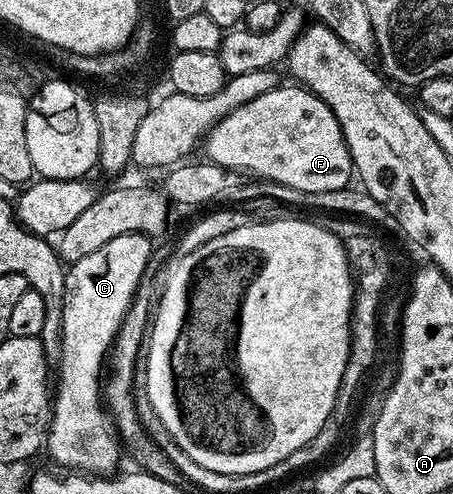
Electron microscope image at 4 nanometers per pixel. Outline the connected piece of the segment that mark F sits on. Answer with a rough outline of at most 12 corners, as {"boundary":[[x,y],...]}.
{"boundary":[[302,85],[233,109],[206,158],[305,193],[353,179],[337,117]]}

